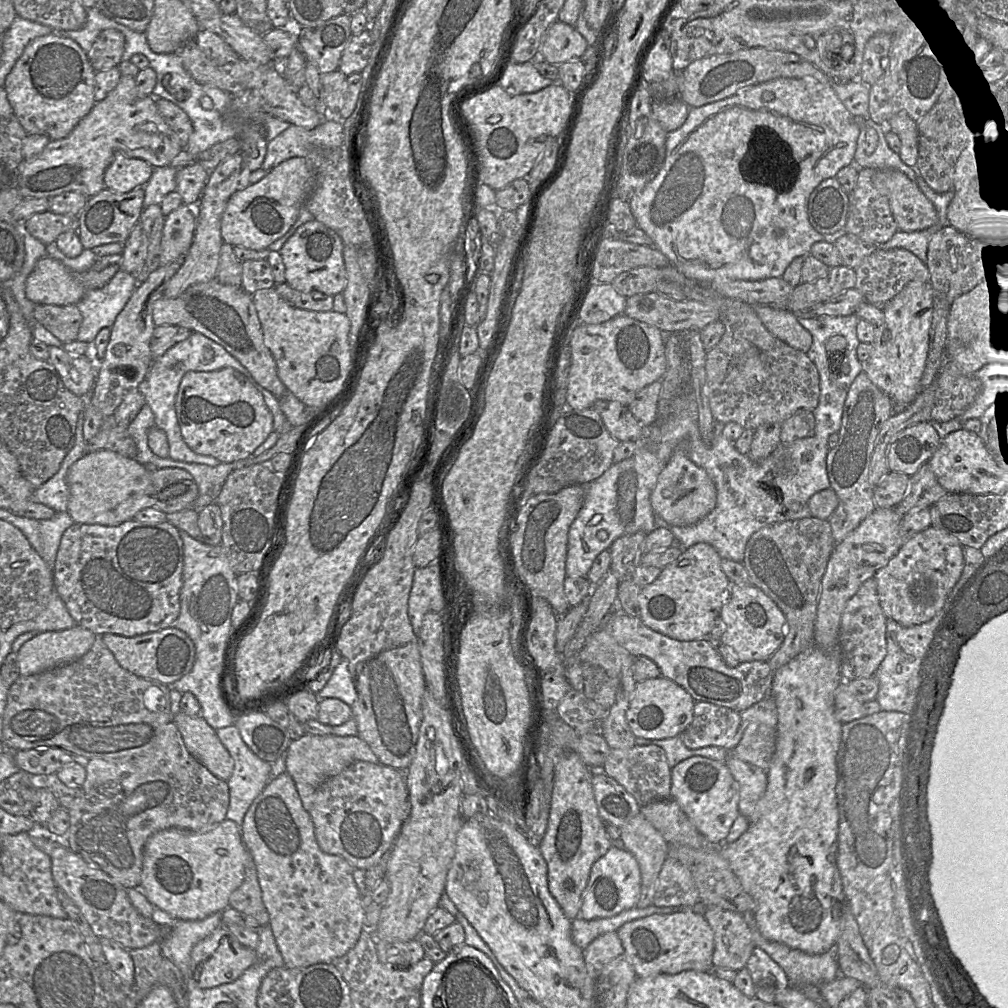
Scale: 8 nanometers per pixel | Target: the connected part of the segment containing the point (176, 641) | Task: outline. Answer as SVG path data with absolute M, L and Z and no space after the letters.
M175 627L133 637L103 634L101 639L122 668L145 679L170 685L190 672L193 667L194 643L186 633Z

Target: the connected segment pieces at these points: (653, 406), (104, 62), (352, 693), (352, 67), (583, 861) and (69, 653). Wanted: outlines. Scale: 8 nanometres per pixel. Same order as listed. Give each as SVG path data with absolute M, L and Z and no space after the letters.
M661 380L654 381L641 389L634 400L627 406L632 415L643 426L650 427L659 422L661 389Z
M113 28L106 29L100 32L87 56L96 72L105 71L122 62L124 48L123 33Z
M341 656L326 685L317 693L316 700L320 703L326 698L337 698L348 706L352 706L357 698L357 691L348 670L348 660Z
M367 28L358 35L352 35L342 52L338 69L346 76L361 73L368 63L370 52L371 35Z
M573 751L564 752L554 769L553 791L546 832L538 846L547 863L548 888L556 899L565 916L574 920L579 915L583 892L586 889L592 865L612 846L605 822L599 816L592 786L593 773Z
M81 626L37 634L17 652L18 672L31 676L73 662L86 654L96 635Z

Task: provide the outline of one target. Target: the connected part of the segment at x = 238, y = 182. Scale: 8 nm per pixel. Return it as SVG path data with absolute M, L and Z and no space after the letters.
M240 152L223 160L209 174L202 195L195 207L196 228L190 249L185 255L182 264L166 285L163 296L176 298L193 284L207 282L217 278L217 267L220 249L223 244L221 237L221 218L229 198L237 191L250 185L251 171L246 165Z

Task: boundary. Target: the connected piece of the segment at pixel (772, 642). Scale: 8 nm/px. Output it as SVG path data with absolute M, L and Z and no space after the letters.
M731 584L729 591L729 599L719 615L725 623L722 642L734 650L740 662L768 661L785 640L787 620L784 613L770 596L754 584Z

